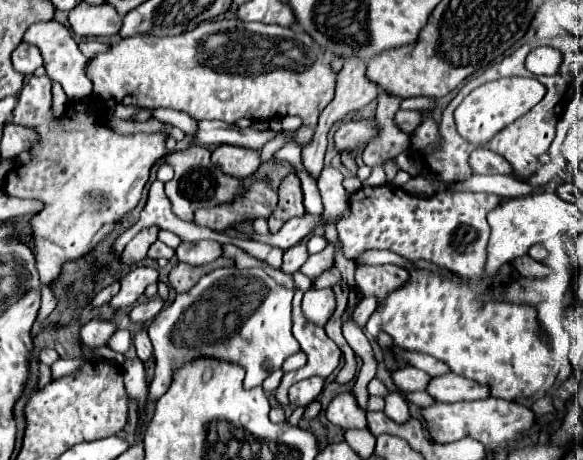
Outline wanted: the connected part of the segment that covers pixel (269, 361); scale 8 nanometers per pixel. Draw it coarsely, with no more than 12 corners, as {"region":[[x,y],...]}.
{"region":[[218,268],[148,328],[156,372],[212,356],[260,386],[300,350],[292,292]]}

